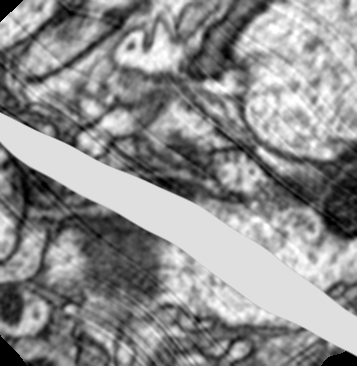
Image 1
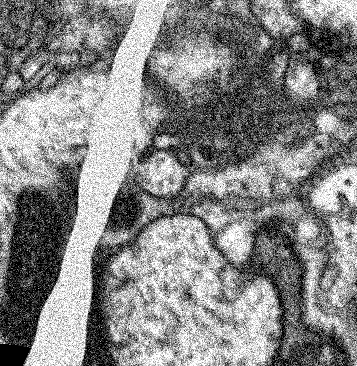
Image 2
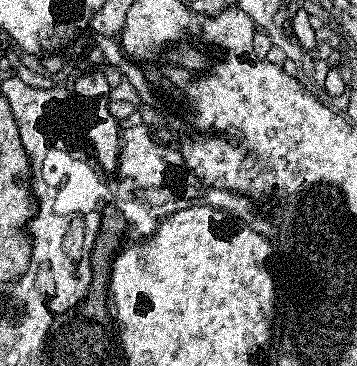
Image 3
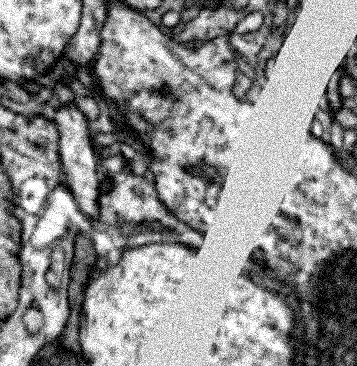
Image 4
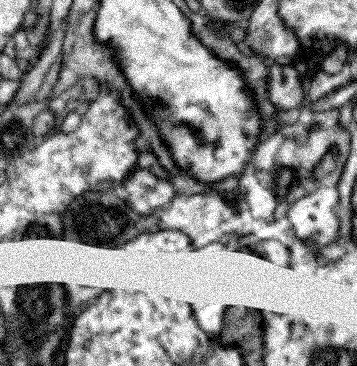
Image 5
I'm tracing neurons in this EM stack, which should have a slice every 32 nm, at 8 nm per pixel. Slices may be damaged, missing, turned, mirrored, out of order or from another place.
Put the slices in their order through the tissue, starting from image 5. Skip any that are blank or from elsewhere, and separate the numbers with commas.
5, 2, 1, 3, 4

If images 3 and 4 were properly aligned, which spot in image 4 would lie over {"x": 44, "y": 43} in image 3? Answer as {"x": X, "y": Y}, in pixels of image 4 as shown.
{"x": 20, "y": 65}

